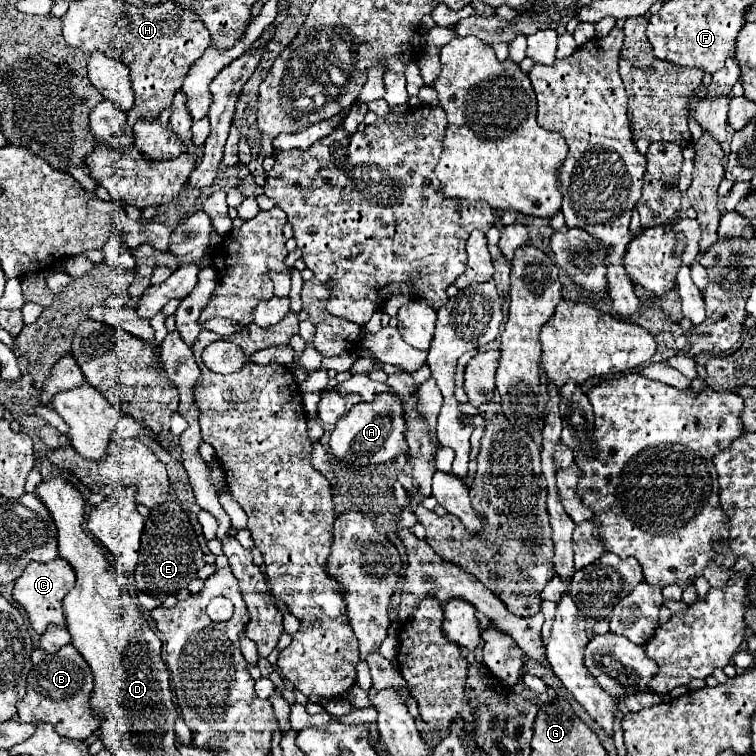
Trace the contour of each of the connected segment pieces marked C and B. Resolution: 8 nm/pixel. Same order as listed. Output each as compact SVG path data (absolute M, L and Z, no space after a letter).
M58 557L50 563L32 561L32 563L26 565L22 577L16 581L12 597L18 605L24 607L32 629L38 635L42 635L50 623L52 625L66 625L66 617L64 617L64 611L62 611L62 599L74 587L74 583L76 583L76 575L74 575L74 569L70 567L70 563L66 559Z
M74 645L60 647L58 653L46 655L28 675L28 691L22 701L16 703L22 723L50 723L60 735L68 739L86 739L100 727L98 713L90 707L92 695L92 671Z

